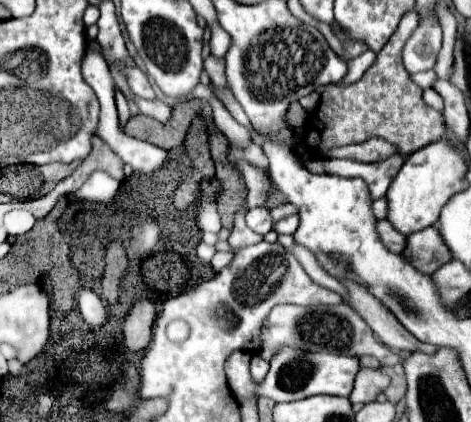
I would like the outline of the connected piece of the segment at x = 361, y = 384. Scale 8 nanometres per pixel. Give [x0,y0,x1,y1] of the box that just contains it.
[350,370,390,404]

